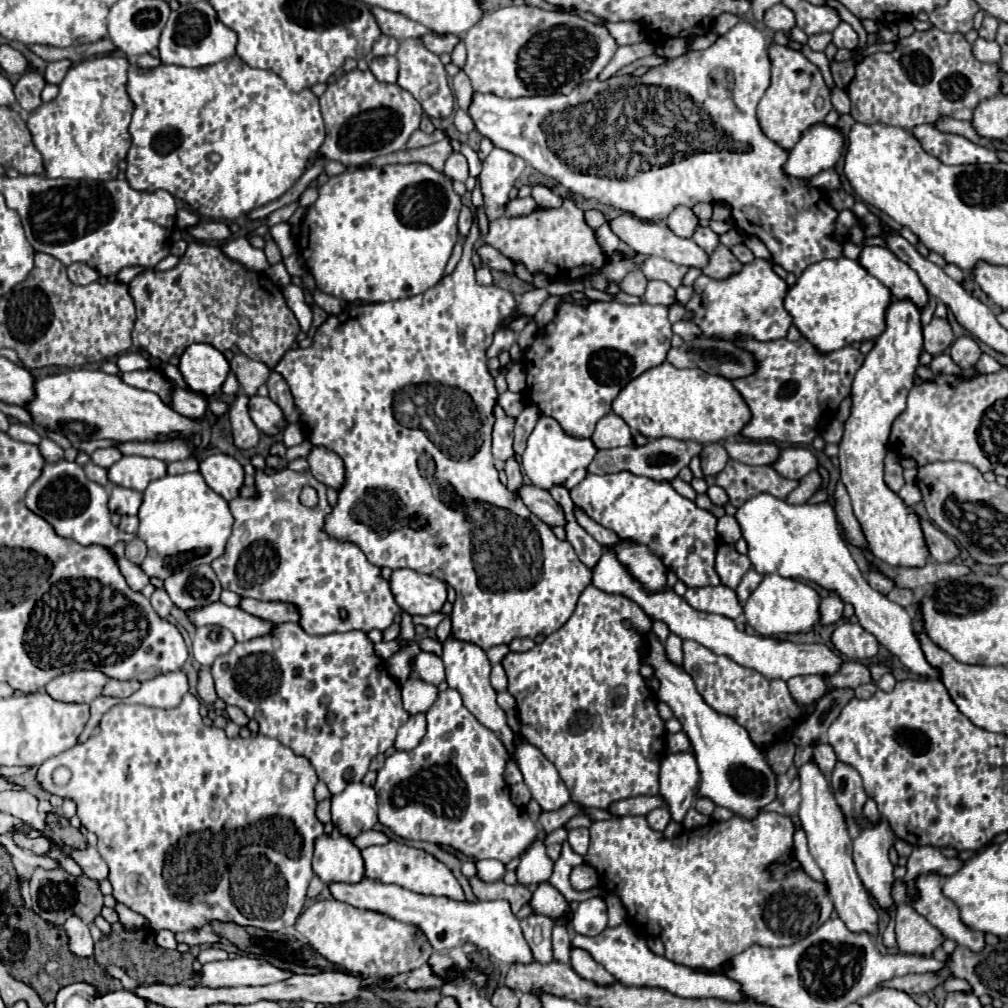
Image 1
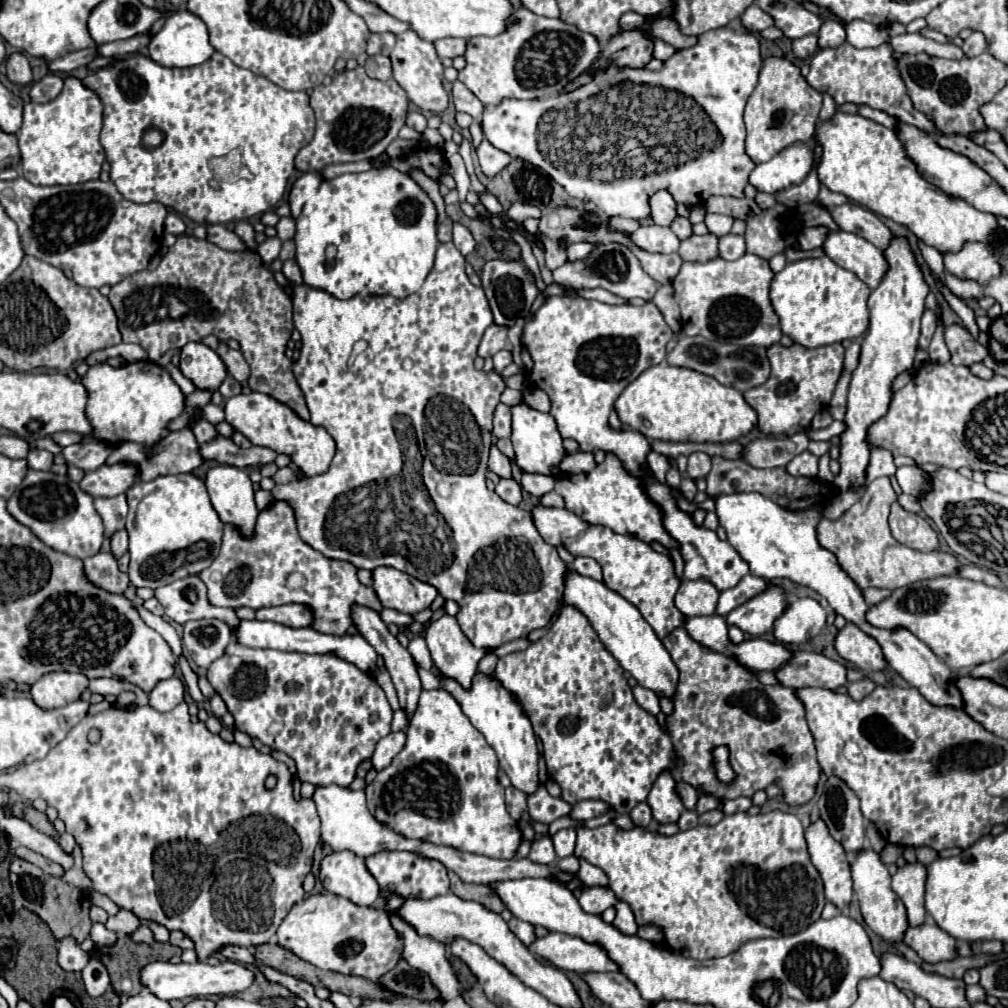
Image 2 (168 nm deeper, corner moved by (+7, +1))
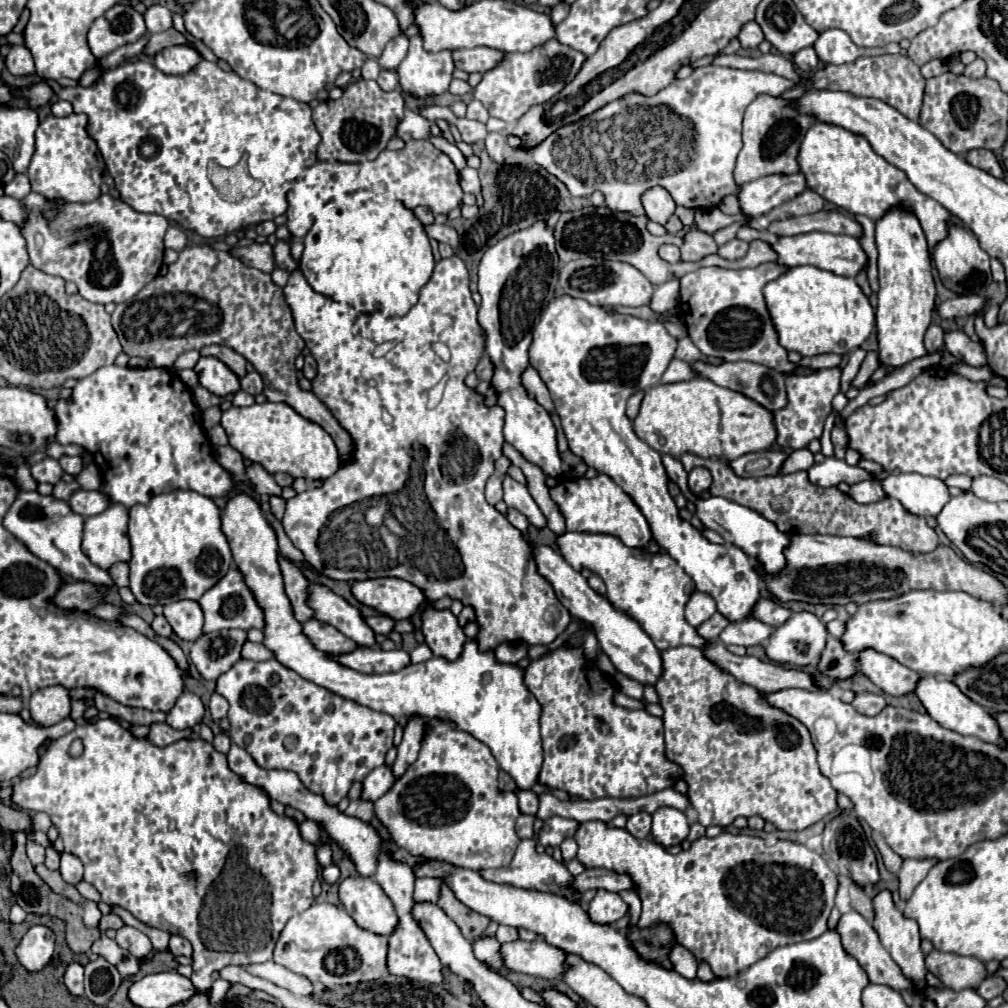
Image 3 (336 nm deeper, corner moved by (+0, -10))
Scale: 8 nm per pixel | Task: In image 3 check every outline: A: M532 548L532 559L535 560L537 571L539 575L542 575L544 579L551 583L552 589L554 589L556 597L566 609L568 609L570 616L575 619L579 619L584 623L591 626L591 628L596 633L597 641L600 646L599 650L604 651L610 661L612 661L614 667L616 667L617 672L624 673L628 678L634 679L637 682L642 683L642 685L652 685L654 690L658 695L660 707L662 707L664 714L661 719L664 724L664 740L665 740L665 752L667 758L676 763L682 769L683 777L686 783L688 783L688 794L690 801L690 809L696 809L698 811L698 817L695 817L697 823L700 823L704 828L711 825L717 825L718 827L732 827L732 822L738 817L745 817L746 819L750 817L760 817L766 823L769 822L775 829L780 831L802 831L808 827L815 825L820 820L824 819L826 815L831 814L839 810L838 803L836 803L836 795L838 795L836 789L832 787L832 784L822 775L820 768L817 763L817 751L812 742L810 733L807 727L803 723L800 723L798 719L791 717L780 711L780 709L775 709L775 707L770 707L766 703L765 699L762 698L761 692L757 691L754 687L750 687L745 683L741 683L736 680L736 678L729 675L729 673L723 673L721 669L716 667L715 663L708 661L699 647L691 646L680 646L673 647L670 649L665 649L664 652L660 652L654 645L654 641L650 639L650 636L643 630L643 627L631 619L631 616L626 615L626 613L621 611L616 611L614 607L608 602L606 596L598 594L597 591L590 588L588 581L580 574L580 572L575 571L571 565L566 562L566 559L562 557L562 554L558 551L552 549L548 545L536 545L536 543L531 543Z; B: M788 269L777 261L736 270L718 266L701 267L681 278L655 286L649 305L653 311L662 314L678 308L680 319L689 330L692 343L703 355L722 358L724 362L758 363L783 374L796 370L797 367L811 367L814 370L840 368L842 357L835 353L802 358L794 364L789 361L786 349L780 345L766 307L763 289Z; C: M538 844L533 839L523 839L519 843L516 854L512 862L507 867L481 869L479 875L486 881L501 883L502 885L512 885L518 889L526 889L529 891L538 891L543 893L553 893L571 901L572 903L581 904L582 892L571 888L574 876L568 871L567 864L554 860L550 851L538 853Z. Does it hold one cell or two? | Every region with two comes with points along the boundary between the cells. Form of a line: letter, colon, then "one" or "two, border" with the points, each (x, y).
A: two, border (661, 652), (662, 669), (653, 685)
B: two, border (679, 278), (678, 293), (678, 307)
C: one

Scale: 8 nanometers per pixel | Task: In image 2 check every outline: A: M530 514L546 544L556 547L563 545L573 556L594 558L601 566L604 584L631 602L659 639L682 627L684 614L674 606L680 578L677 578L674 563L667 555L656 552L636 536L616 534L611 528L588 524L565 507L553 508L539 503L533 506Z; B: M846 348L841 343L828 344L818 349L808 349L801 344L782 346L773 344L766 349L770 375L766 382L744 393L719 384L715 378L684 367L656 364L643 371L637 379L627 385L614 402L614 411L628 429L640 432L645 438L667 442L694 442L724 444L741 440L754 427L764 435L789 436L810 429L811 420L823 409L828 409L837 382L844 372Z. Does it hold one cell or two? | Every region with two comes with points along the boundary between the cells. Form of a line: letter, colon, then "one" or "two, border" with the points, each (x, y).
A: one
B: two, border (743, 393), (744, 401), (756, 414), (756, 426)

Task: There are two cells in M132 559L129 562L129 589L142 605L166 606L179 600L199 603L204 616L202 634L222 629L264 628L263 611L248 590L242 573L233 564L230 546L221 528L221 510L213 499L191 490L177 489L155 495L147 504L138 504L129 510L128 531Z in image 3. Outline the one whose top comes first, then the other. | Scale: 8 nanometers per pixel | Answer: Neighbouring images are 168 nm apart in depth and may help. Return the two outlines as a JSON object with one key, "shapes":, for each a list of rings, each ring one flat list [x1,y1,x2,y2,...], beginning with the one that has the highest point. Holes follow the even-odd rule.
{"shapes":[[[177,489,155,495,147,504,129,510,128,531,132,559,129,562,129,589,142,605,166,606,179,600,199,601,205,591,214,587,231,566,233,557,221,528,221,510,213,499,191,490]],[[235,565,231,566,228,573,208,591,204,592,200,600,197,601,204,616,204,625,202,634,221,631,222,629,260,629,264,628,263,611,256,604,252,592,248,590,242,573,238,571]]]}

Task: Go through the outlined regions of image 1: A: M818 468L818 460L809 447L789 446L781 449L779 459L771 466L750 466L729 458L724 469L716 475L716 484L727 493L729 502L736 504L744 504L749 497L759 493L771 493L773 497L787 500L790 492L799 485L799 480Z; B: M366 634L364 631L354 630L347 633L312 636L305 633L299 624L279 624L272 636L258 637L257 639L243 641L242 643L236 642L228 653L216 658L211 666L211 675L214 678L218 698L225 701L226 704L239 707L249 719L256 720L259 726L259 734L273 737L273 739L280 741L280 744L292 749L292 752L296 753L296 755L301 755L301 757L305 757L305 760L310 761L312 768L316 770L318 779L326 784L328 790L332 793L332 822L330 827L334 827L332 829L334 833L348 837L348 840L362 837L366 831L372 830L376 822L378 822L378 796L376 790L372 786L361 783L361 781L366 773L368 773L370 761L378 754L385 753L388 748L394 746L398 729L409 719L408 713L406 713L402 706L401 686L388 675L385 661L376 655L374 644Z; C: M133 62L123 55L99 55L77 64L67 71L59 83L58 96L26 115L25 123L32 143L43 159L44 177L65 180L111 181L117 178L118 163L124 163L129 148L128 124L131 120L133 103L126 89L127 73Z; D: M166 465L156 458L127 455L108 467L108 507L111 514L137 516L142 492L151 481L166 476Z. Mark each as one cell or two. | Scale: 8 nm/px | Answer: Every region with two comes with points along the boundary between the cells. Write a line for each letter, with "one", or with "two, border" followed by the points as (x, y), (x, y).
A: two, border (771, 466), (783, 476), (798, 480)
B: two, border (360, 782), (351, 782), (340, 792), (332, 795)
C: one
D: two, border (110, 485), (113, 483), (141, 492)

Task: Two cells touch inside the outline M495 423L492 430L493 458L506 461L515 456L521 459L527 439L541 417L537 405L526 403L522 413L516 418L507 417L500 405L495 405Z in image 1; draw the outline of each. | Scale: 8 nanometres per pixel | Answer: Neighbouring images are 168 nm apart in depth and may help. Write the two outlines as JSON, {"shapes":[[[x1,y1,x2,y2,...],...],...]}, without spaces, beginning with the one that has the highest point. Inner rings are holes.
{"shapes":[[[526,403,522,413,515,418,513,449,516,459,521,459,528,436,532,433,540,417,541,412,538,406]],[[495,405,494,416,491,450,493,458,505,462,515,456,513,449,515,418,507,417,500,405]]]}

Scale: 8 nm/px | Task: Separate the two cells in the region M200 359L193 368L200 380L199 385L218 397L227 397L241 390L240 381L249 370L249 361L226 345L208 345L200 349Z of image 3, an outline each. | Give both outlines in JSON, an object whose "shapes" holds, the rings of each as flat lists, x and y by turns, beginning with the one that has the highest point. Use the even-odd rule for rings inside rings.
{"shapes":[[[208,345,200,349,200,356,211,356,220,359,221,363,232,369,233,374,241,380,249,370,249,361,226,345]],[[200,356,193,370,198,375,199,385,218,397,241,390,239,377,216,357]]]}

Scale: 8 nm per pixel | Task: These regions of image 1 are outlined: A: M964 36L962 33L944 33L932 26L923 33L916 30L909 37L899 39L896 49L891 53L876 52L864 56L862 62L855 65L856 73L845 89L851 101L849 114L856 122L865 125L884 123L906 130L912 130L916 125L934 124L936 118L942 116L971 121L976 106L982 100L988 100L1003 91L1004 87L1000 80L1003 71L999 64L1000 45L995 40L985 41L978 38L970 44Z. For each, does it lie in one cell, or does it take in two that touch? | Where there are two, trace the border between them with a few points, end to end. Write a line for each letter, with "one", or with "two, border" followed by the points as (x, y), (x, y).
A: two, border (971, 44), (971, 53), (978, 60), (998, 63)

